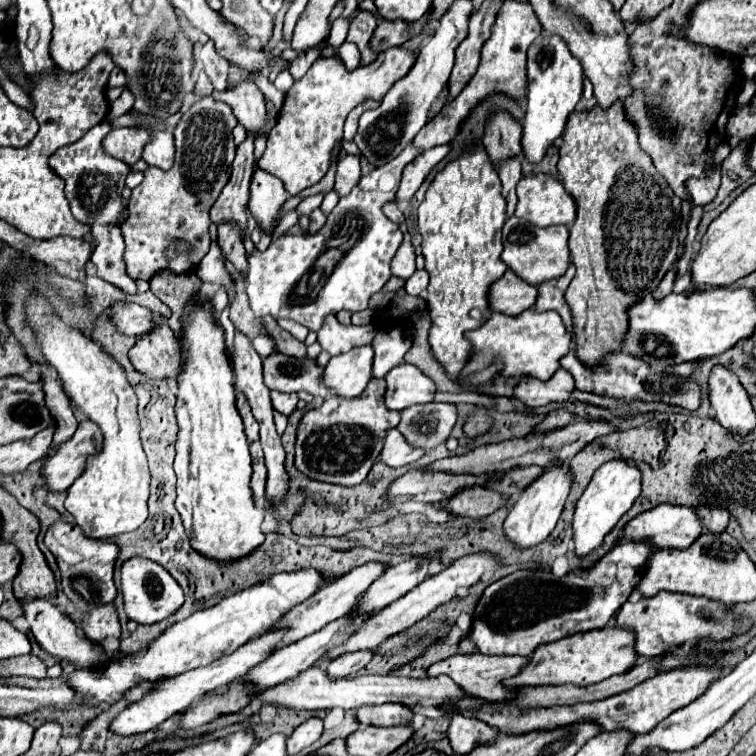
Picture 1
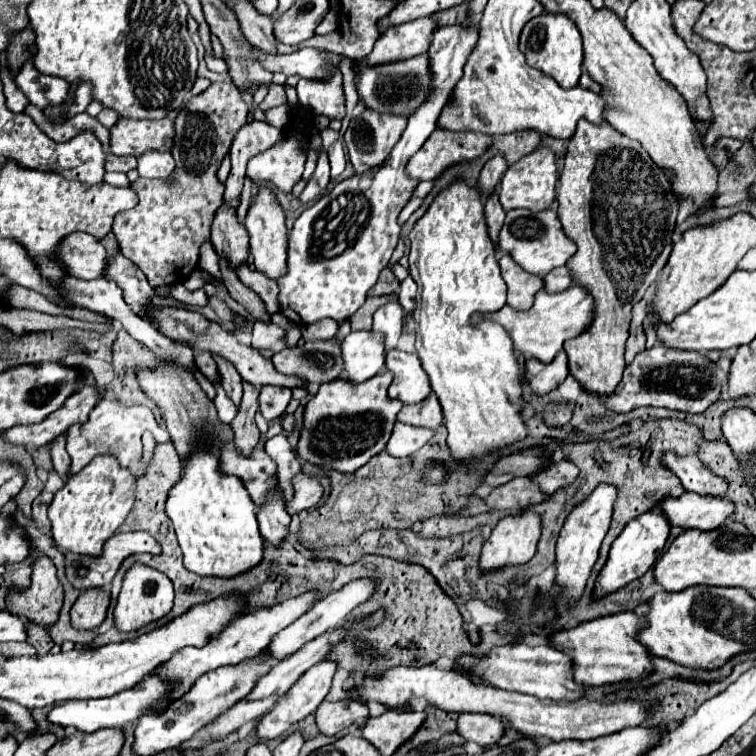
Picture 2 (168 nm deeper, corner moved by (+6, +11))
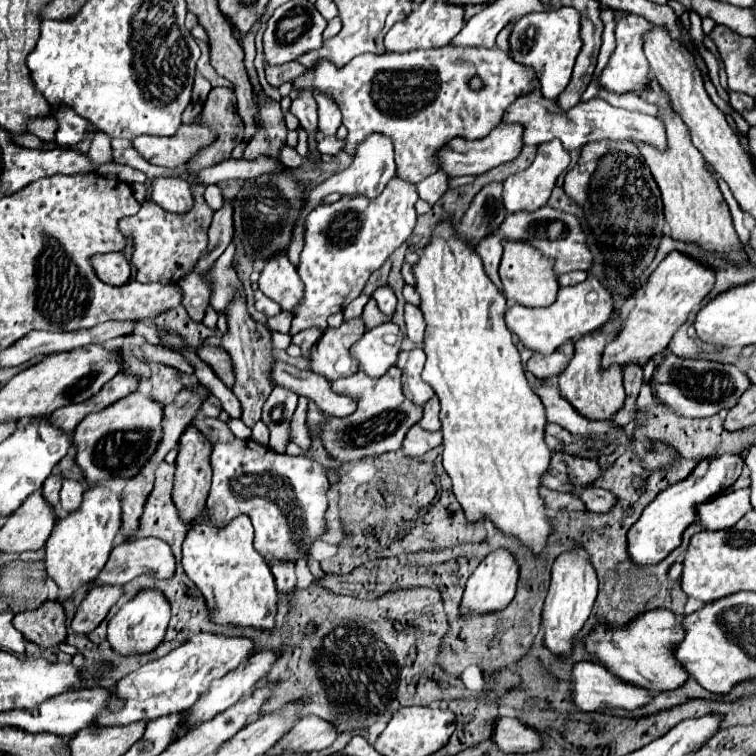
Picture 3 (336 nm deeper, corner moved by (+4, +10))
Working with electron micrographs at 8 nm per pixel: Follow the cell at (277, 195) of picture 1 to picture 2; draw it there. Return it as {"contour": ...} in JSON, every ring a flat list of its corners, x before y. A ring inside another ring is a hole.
{"contour":[[260,186,254,194,254,204,250,206,246,214,246,230,250,234,250,254,256,270,264,272,272,280,282,276,286,272,286,242,288,242,288,230,284,224,284,212,282,206,276,200,276,194,270,186]]}

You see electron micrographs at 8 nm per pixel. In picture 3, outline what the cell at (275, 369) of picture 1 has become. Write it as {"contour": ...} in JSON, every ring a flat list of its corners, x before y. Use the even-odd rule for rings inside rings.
{"contour":[[362,317,344,321,338,329,326,329,310,353,310,367,334,381,358,371,358,361,352,357,350,347,366,333]]}

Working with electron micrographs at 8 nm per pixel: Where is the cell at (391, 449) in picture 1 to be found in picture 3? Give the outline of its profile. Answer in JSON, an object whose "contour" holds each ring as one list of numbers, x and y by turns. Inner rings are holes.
{"contour":[[414,425,404,439,402,451,406,457,420,457,438,445,442,445,442,433,440,431,430,433,430,431,424,431,420,425]]}

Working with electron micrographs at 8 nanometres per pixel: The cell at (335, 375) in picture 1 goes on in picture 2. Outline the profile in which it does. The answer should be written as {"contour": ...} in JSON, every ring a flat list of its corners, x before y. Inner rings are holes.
{"contour":[[360,330,350,332,342,340,342,378,350,382,364,382,384,370,384,342,378,332]]}

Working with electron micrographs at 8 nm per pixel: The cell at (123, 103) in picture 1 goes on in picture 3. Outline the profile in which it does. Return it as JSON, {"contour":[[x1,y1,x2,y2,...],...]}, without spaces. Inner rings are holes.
{"contour":[[98,133,90,145,90,151,88,151,92,163,94,163,94,171,98,171,100,165,104,163,112,163,112,149,110,149,110,137,106,133]]}

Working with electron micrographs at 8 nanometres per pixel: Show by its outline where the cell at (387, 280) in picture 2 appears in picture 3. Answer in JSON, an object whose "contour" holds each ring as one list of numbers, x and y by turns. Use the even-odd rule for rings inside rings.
{"contour":[[386,261,386,263,382,265,382,269,380,269,380,271,372,273,372,279,368,279,368,285,364,287,364,293,366,293,366,295,370,295,376,287,386,285,386,281,388,281,388,273,390,273,390,261]]}

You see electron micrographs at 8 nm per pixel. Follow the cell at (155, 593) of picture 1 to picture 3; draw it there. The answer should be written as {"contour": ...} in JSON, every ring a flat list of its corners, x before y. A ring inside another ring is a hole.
{"contour":[[140,591,132,601,122,605,122,609,108,621,108,635,106,641,112,647,112,651,120,657,128,655,144,655,154,651,166,633,170,621,170,605,168,599,160,591]]}

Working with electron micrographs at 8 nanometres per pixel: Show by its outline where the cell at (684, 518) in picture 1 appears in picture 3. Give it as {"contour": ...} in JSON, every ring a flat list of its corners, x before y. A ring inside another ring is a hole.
{"contour":[[750,489,726,491,710,503,702,503,698,507,698,519,706,525,706,529,720,531,736,525,750,509]]}

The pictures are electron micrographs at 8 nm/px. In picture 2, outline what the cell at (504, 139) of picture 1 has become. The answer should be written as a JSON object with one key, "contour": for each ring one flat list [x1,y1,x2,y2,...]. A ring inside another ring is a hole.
{"contour":[[496,154,496,156,492,156,492,158,484,164,482,174,480,174,480,178,478,178,478,188,482,190,484,196,488,196,488,194,496,188,496,184,498,184,500,178,502,178,502,174,506,172,506,168,508,168,508,164,506,164,504,154]]}

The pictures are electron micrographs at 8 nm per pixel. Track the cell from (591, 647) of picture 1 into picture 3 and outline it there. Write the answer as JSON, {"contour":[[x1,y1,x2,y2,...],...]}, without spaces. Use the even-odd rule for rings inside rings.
{"contour":[[654,609,636,617,626,629,610,629,600,623,600,629,586,637,586,649,588,653,598,653,600,663,620,679,660,693,678,689,688,681,688,673,674,657,674,649,682,639,684,627,680,619,668,609]]}

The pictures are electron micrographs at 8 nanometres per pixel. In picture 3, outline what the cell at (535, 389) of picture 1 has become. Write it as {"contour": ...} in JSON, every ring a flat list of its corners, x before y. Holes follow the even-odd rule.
{"contour":[[566,341,552,355,538,355,538,353,534,353,530,357,530,361,528,361,528,371,532,375,536,375,538,379,548,379,552,375,558,375,568,365,568,361,572,357,574,357,574,343]]}

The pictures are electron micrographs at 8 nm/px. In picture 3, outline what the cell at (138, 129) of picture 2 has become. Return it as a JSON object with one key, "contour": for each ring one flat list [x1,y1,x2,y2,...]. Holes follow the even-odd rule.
{"contour":[[182,125,174,137,136,137,134,149,152,165,168,169,186,165,200,149,216,141,216,131,200,125]]}

